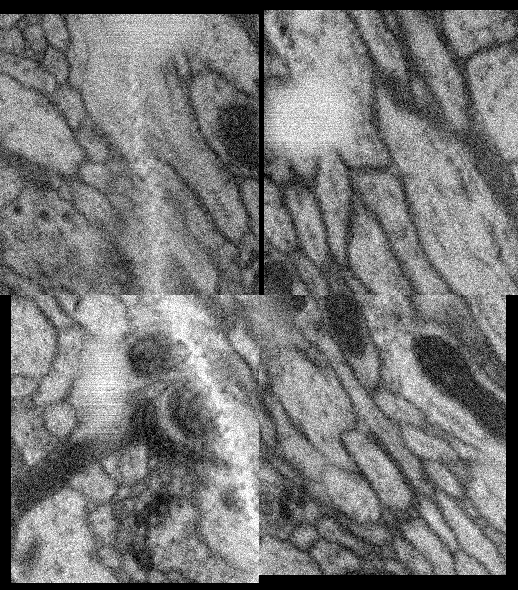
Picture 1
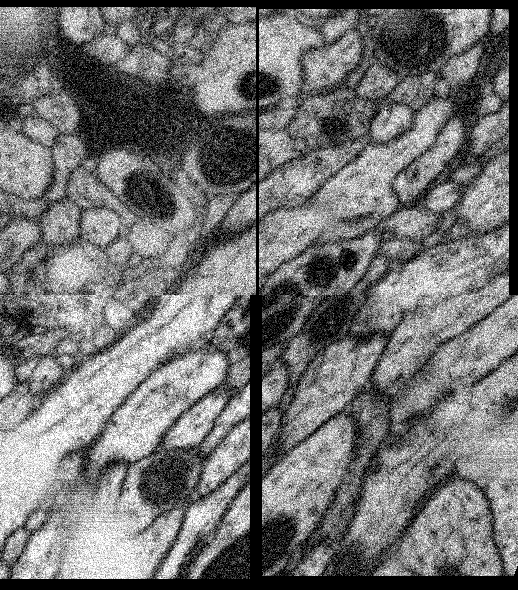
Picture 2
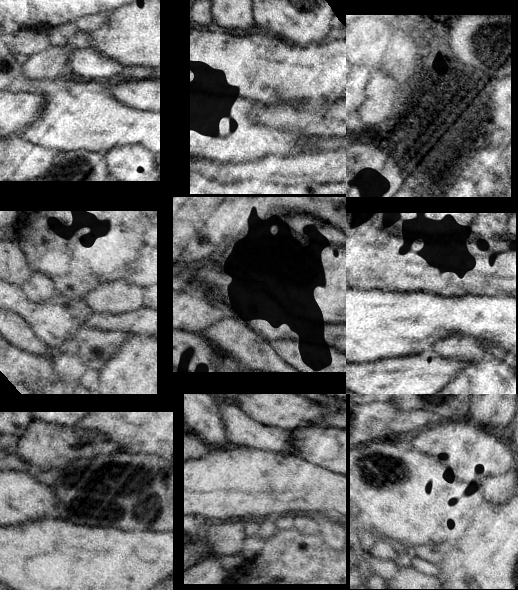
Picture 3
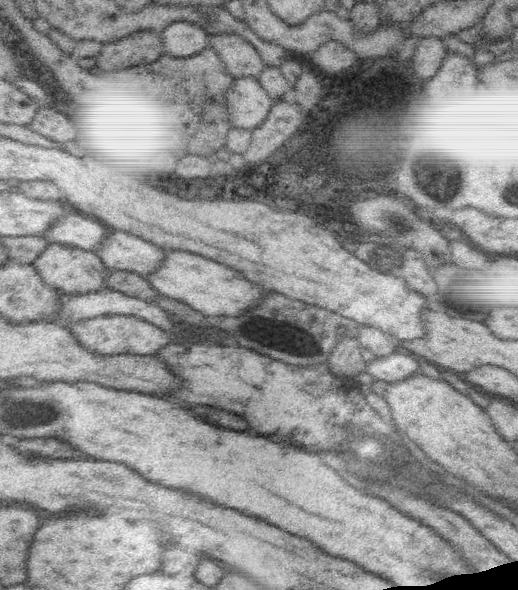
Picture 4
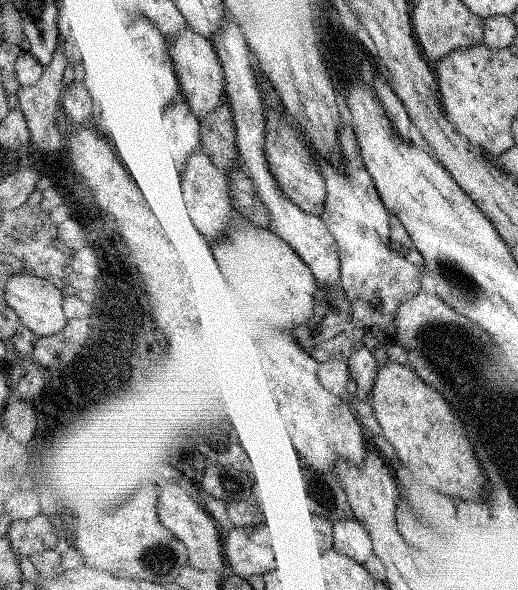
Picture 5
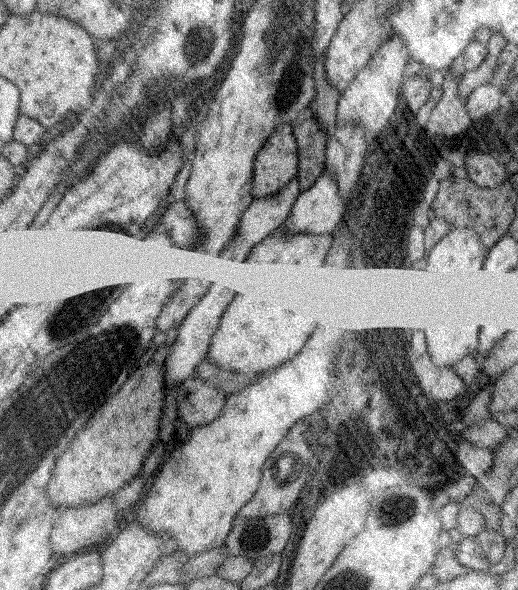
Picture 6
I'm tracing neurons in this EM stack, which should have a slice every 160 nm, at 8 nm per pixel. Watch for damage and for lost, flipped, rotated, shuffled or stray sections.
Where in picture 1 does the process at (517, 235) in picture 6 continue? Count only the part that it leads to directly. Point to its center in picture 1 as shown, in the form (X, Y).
(3, 186)

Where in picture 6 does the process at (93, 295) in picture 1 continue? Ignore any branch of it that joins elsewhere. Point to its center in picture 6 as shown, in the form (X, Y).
(454, 265)

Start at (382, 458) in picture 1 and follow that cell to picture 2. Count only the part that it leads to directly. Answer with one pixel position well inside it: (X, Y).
(413, 179)

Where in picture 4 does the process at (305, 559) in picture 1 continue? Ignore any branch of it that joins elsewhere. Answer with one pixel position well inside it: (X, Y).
(501, 237)

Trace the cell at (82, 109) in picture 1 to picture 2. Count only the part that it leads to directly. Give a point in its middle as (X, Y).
(11, 409)

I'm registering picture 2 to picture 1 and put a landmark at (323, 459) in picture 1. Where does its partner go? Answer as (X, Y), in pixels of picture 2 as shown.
(366, 164)

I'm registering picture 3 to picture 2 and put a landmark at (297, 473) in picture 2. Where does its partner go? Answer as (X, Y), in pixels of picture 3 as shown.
(333, 292)

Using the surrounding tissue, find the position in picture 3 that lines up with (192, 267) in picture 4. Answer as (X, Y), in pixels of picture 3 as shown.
(10, 519)

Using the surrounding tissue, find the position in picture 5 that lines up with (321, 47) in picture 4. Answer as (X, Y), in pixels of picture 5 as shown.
(8, 405)

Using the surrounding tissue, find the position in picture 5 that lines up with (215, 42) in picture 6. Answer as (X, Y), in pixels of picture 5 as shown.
(338, 40)

